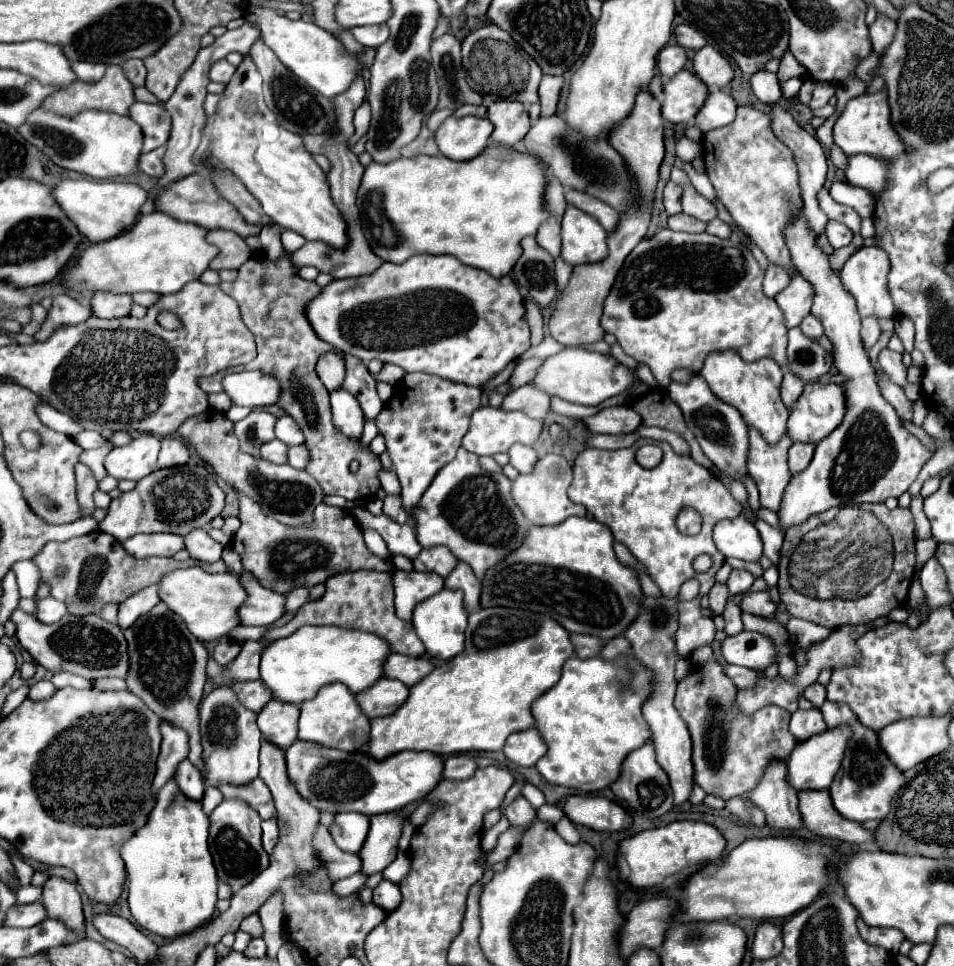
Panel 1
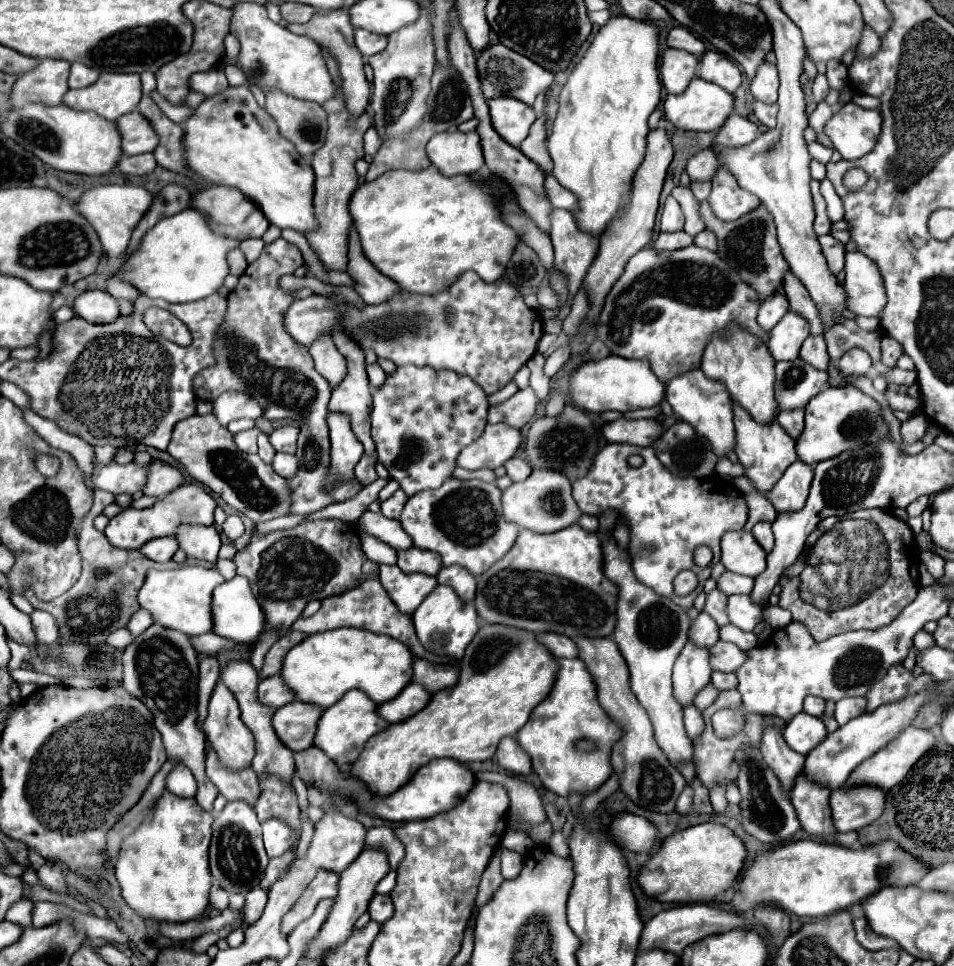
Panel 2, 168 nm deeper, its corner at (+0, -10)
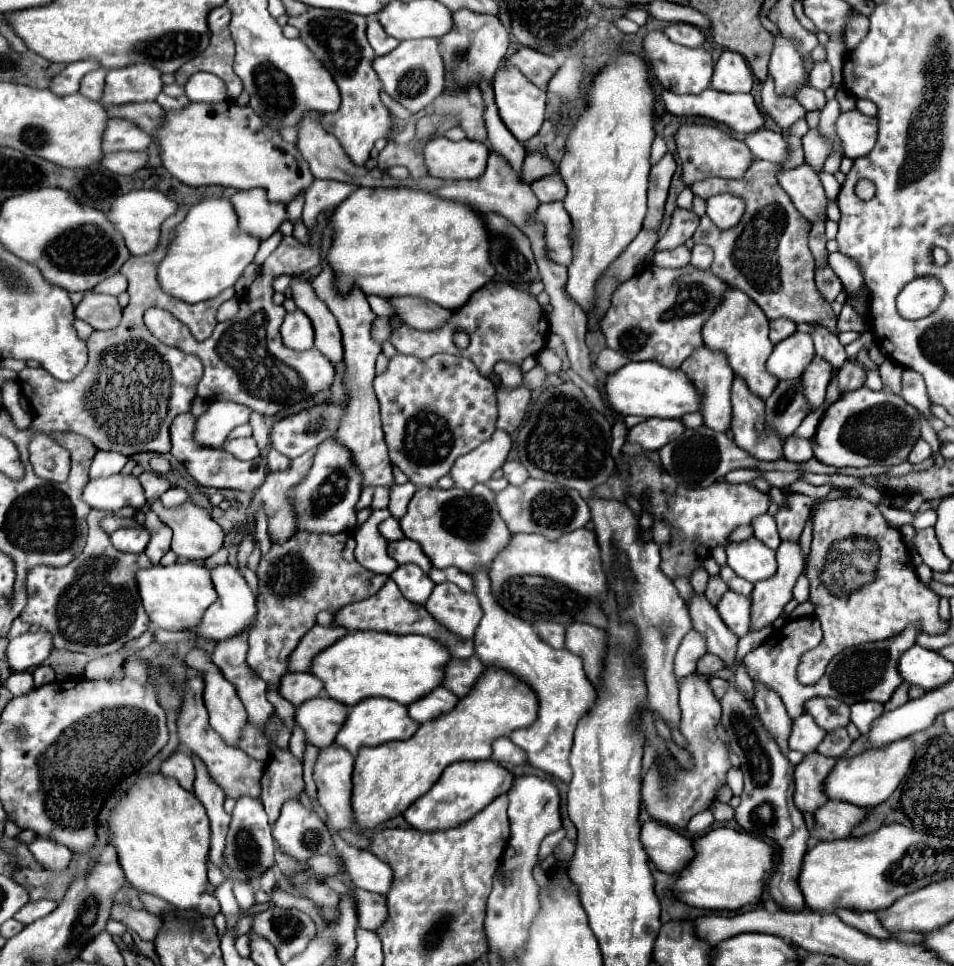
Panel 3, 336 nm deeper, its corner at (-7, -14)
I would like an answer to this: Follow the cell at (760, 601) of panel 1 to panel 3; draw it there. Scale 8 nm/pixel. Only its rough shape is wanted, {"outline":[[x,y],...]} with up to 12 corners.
{"outline":[[728,590],[718,600],[722,622],[738,636],[750,630],[750,598]]}

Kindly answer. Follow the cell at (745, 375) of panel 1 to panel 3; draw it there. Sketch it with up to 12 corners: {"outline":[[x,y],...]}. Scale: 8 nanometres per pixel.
{"outline":[[728,286],[702,338],[766,400],[778,380],[766,370],[774,344],[768,318]]}

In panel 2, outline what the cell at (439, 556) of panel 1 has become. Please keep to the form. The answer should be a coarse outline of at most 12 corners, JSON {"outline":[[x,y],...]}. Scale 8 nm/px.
{"outline":[[401,550],[397,566],[405,574],[437,576],[443,568],[439,554]]}

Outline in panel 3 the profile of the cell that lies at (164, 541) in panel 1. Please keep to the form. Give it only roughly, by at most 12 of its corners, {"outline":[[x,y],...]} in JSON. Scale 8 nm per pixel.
{"outline":[[154,512],[146,514],[150,532],[144,554],[152,564],[170,550],[172,530]]}

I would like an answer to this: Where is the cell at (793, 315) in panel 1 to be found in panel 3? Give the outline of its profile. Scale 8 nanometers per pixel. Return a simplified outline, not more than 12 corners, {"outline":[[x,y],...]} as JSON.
{"outline":[[810,334],[778,342],[766,368],[778,380],[798,380],[814,358]]}

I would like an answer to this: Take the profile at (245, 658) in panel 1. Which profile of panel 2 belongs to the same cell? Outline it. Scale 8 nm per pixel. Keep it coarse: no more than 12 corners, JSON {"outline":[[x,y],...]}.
{"outline":[[289,630],[265,654],[259,680],[277,676],[287,650],[303,640]]}

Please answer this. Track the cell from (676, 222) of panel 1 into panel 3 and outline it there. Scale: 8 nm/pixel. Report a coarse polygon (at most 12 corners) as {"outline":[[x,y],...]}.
{"outline":[[686,246],[654,254],[654,264],[664,268],[682,268],[690,262]]}

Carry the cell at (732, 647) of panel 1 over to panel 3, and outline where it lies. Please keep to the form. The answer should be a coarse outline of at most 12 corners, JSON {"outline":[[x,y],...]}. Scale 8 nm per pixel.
{"outline":[[704,654],[696,664],[696,672],[712,676],[722,670],[722,662],[714,654]]}

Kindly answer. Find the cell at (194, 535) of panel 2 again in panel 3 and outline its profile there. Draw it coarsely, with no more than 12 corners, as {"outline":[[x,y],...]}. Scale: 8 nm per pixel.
{"outline":[[192,500],[152,504],[172,528],[182,560],[204,560],[224,546],[224,532]]}

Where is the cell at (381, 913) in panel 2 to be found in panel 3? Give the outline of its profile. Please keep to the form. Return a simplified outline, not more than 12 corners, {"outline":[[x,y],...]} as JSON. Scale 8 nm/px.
{"outline":[[354,888],[358,926],[376,930],[386,920],[386,898]]}

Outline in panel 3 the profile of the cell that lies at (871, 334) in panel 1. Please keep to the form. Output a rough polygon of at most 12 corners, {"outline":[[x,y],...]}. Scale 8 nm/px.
{"outline":[[846,362],[838,370],[840,394],[864,386],[864,366]]}

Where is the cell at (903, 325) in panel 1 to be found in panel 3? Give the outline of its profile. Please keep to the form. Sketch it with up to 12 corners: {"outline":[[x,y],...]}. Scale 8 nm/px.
{"outline":[[904,370],[902,398],[928,422],[934,418],[926,384],[918,372]]}

